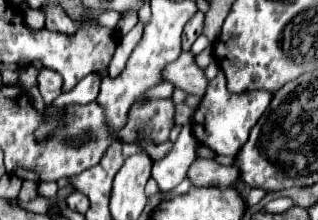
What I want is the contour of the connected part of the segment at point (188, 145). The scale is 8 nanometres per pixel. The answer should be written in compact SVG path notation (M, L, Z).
M184 125L172 151L166 157L154 161L152 177L158 183L160 191L176 189L182 183L182 179L186 177L194 159L196 159L194 135L190 131L190 125Z

